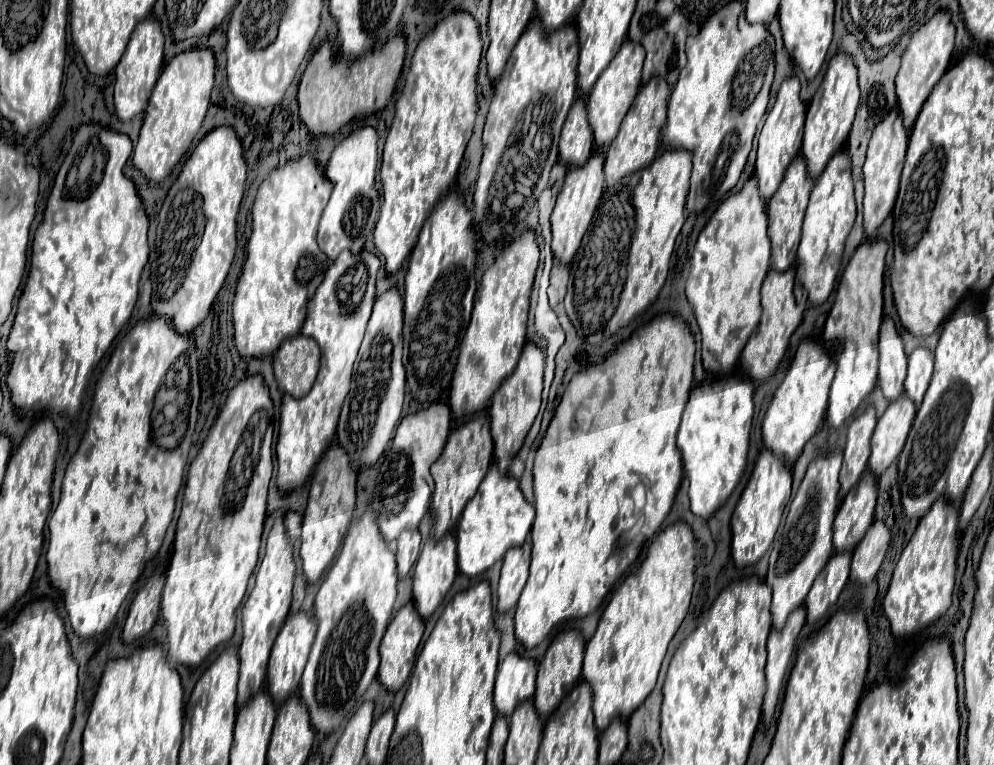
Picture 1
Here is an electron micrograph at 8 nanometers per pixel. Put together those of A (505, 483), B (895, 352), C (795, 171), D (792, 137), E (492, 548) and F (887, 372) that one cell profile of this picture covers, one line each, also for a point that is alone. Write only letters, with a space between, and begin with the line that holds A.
A E
B F
C
D

